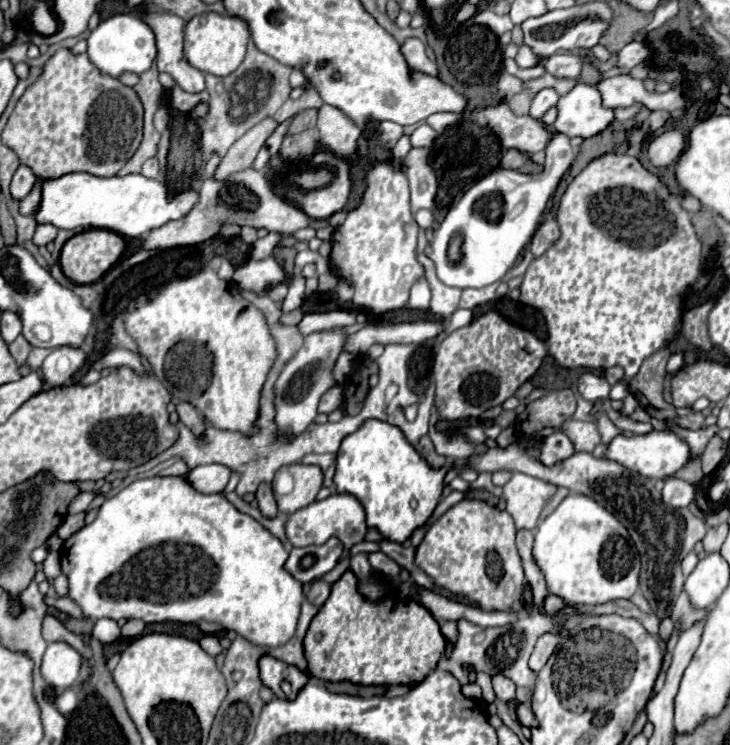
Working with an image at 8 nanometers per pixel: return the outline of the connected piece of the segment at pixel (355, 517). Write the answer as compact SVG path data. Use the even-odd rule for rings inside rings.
M334 493L322 501L314 501L286 519L286 537L294 547L322 545L330 537L338 537L346 549L360 543L366 535L366 519L360 501L348 493Z

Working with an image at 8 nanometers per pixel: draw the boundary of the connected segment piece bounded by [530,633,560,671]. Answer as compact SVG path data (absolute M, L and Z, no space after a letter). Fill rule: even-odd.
M544 633L544 635L538 639L538 643L536 643L536 647L534 647L534 653L532 653L532 657L530 657L530 669L532 669L532 671L540 671L540 669L544 667L544 663L546 663L548 657L552 655L552 651L556 649L558 641L560 641L560 635L558 635L558 633Z

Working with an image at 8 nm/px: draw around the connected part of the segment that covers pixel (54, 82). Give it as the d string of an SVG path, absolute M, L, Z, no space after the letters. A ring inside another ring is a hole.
M58 49L42 67L38 79L26 87L18 99L8 125L2 133L2 143L16 151L22 165L46 181L66 173L90 173L96 177L114 177L142 143L142 103L136 91L118 79L100 73L86 53L74 55L70 49Z

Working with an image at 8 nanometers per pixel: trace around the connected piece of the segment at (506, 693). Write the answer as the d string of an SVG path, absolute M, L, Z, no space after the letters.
M498 675L496 679L492 679L492 685L494 685L494 693L500 701L504 701L504 703L516 701L516 685L508 677Z

